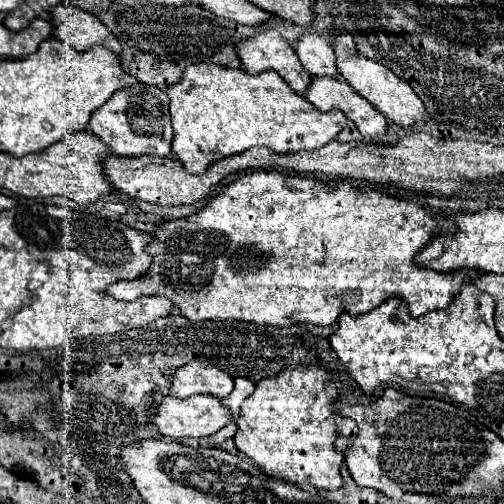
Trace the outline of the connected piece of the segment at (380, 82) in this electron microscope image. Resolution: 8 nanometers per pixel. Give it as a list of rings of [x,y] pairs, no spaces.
[[[338,36],[336,38],[336,66],[338,72],[344,76],[344,80],[368,102],[372,102],[388,120],[398,124],[400,128],[412,128],[420,120],[428,120],[428,112],[422,104],[422,100],[414,94],[412,86],[404,80],[400,80],[392,70],[388,70],[384,64],[378,64],[374,60],[368,60],[358,54],[354,42],[350,36]]]

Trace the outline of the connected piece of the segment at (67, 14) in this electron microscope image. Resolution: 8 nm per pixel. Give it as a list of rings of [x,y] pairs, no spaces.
[[[56,6],[50,10],[52,20],[56,22],[56,34],[62,42],[72,46],[78,52],[86,52],[88,48],[100,44],[112,50],[116,56],[122,54],[120,42],[112,36],[112,32],[90,12],[84,12],[78,6]]]

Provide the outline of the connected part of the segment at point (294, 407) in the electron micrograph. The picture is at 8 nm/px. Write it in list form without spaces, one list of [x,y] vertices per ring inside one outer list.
[[[294,366],[286,368],[275,377],[262,378],[256,384],[255,390],[244,402],[242,402],[242,416],[238,418],[236,426],[236,448],[250,456],[268,476],[288,482],[288,484],[308,484],[318,490],[338,490],[342,486],[342,476],[340,476],[340,466],[344,462],[344,454],[336,452],[334,442],[338,434],[352,432],[356,430],[356,424],[350,418],[338,416],[338,422],[334,414],[330,412],[330,402],[336,400],[338,388],[334,386],[330,374],[324,368],[310,366]]]

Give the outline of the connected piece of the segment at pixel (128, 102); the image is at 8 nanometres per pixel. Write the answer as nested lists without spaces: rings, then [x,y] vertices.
[[[134,82],[102,104],[90,118],[90,130],[116,156],[168,156],[172,144],[172,124],[168,112],[168,96],[158,86]]]

